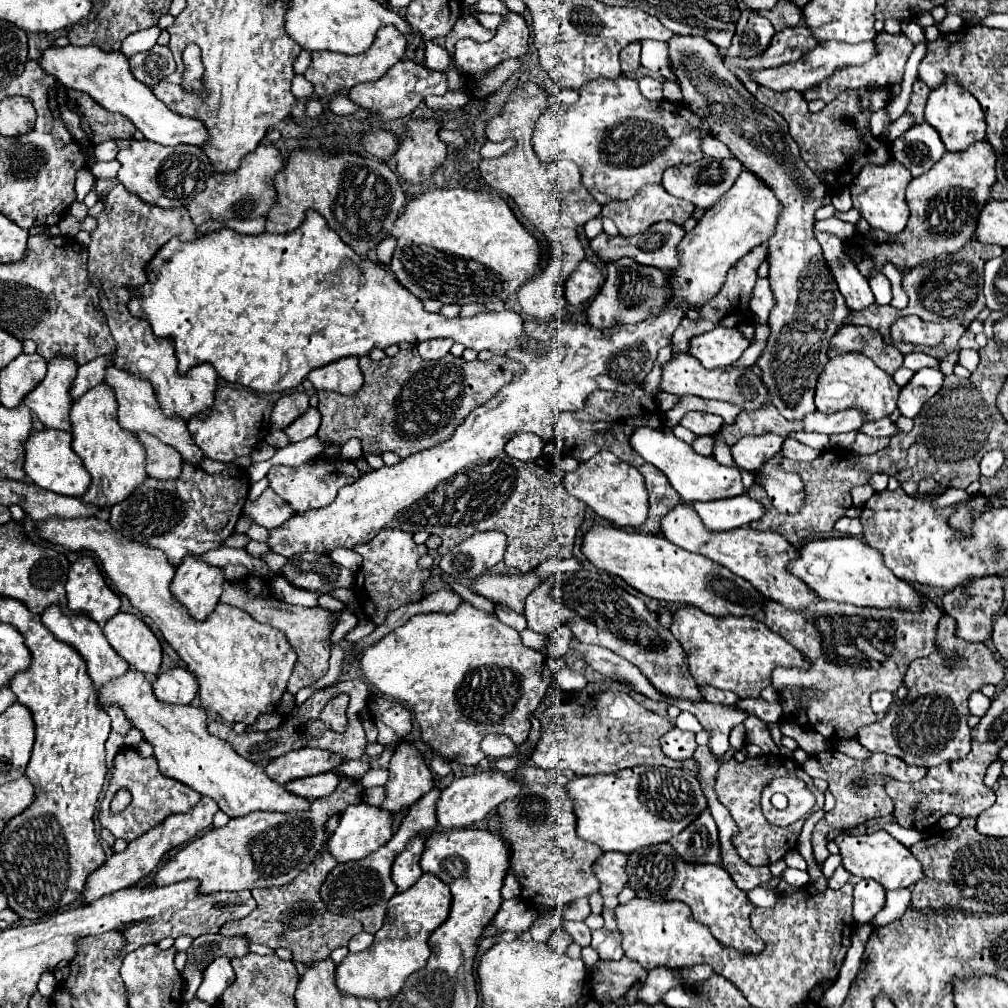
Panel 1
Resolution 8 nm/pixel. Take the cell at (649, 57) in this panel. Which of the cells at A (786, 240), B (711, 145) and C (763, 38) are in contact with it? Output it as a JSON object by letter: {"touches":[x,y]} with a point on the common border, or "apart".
{"A":{"touches":[670,62]},"B":"apart","C":"apart"}

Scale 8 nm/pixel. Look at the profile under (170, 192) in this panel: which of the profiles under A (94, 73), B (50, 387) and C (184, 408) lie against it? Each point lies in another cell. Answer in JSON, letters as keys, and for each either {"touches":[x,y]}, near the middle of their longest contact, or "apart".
{"A":{"touches":[173,145]},"B":"apart","C":{"touches":[147,201]}}

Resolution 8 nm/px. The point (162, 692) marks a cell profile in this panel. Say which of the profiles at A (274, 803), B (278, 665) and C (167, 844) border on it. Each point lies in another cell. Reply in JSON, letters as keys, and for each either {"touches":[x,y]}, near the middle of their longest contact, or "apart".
{"A":{"touches":[164,701]},"B":{"touches":[195,677]},"C":"apart"}

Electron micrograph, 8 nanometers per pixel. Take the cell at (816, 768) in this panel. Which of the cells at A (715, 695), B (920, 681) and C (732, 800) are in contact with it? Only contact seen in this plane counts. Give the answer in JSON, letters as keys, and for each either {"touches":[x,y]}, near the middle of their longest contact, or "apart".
{"A":"apart","B":{"touches":[900,759]},"C":{"touches":[806,773]}}

